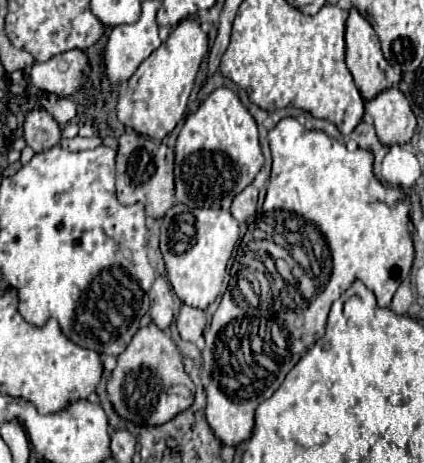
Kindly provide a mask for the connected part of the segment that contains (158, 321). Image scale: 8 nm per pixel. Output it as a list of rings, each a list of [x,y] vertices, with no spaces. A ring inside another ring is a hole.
[[[158,276],[152,290],[150,290],[150,316],[152,322],[160,328],[166,330],[172,324],[172,288],[170,284]]]

